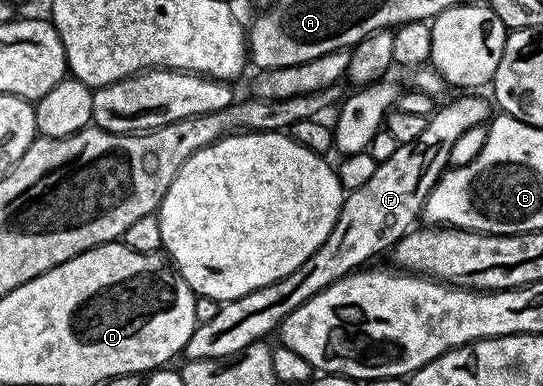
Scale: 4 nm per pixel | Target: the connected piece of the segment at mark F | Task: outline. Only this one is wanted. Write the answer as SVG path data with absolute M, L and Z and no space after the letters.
M460 95L458 96L460 98L451 105L446 105L443 109L442 106L435 108L433 117L427 120L424 131L420 131L416 140L407 145L399 145L397 151L392 155L392 159L378 162L376 175L372 175L372 179L368 179L368 183L364 183L364 187L345 194L342 210L328 239L324 239L322 246L308 259L304 259L304 263L300 263L300 267L296 267L296 271L292 271L292 275L288 275L268 287L260 287L235 301L219 304L216 316L209 323L195 325L184 350L185 360L220 359L228 355L236 355L240 351L244 351L244 347L248 347L253 341L269 338L269 333L273 334L284 318L292 311L296 311L296 307L303 305L312 295L316 295L322 289L327 289L332 283L363 268L367 263L373 262L370 261L373 257L380 256L385 249L387 252L404 234L411 232L416 225L414 220L423 216L426 200L432 187L436 187L436 183L450 165L452 143L456 143L456 139L460 139L460 135L464 135L464 131L468 131L468 127L481 125L491 116L491 102L489 100L486 102L484 98L478 96L482 95Z

